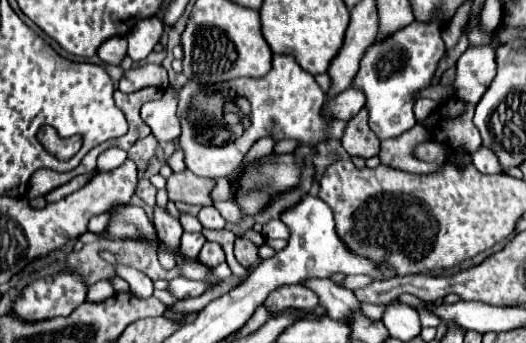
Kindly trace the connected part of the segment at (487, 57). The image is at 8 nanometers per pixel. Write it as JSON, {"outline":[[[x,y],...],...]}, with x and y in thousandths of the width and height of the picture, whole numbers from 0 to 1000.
{"outline":[[[888,140],[869,181],[869,222],[861,239],[865,280],[880,297],[907,303],[933,233],[941,227],[941,140]]]}

